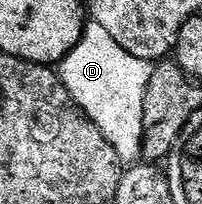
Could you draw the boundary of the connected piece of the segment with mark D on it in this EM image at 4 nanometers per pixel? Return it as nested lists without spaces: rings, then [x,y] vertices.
[[[88,21],[83,39],[57,66],[69,96],[101,128],[101,136],[117,148],[117,156],[124,164],[138,163],[143,156],[143,105],[151,68],[152,63],[125,52],[101,24],[93,21]]]

